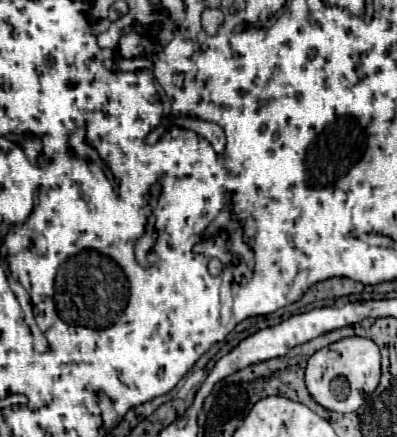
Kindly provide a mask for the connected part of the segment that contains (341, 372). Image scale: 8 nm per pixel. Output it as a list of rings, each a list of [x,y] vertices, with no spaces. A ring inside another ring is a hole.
[[[349,336],[317,350],[309,358],[305,370],[305,384],[309,394],[323,408],[339,414],[355,412],[365,402],[365,396],[377,388],[379,378],[381,378],[379,348],[371,338],[361,338],[361,336]],[[347,386],[349,386],[349,394],[347,394]]]

